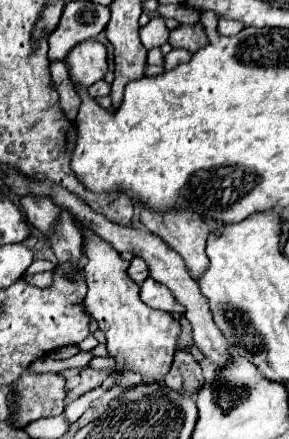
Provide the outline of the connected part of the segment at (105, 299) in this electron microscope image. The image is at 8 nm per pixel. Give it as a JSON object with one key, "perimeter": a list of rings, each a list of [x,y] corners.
{"perimeter":[[[83,226],[83,256],[87,264],[83,268],[89,292],[85,296],[87,312],[97,320],[99,328],[107,336],[107,350],[113,358],[123,358],[123,372],[139,372],[149,380],[159,380],[169,372],[173,354],[177,348],[177,338],[181,334],[181,324],[173,320],[171,314],[163,310],[149,308],[139,298],[139,284],[127,276],[129,262],[111,248],[105,240]]]}

